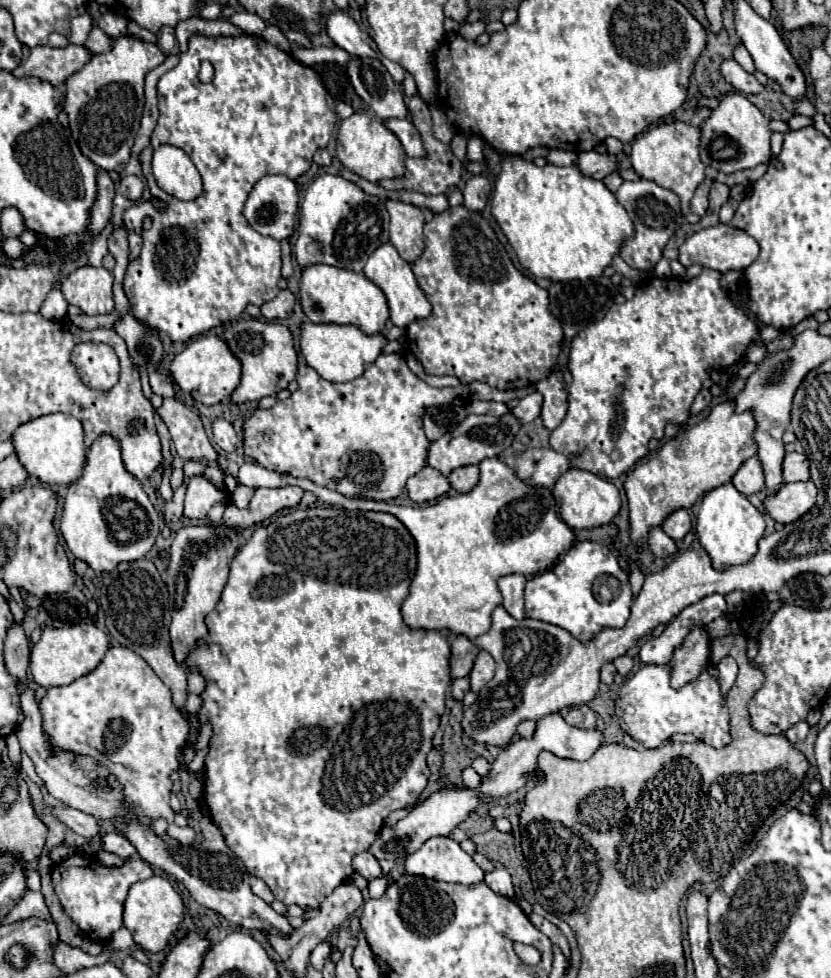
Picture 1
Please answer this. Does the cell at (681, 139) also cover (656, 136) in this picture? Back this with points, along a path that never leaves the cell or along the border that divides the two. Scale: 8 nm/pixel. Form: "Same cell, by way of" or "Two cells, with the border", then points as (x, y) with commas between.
Same cell, by way of (680, 147)

